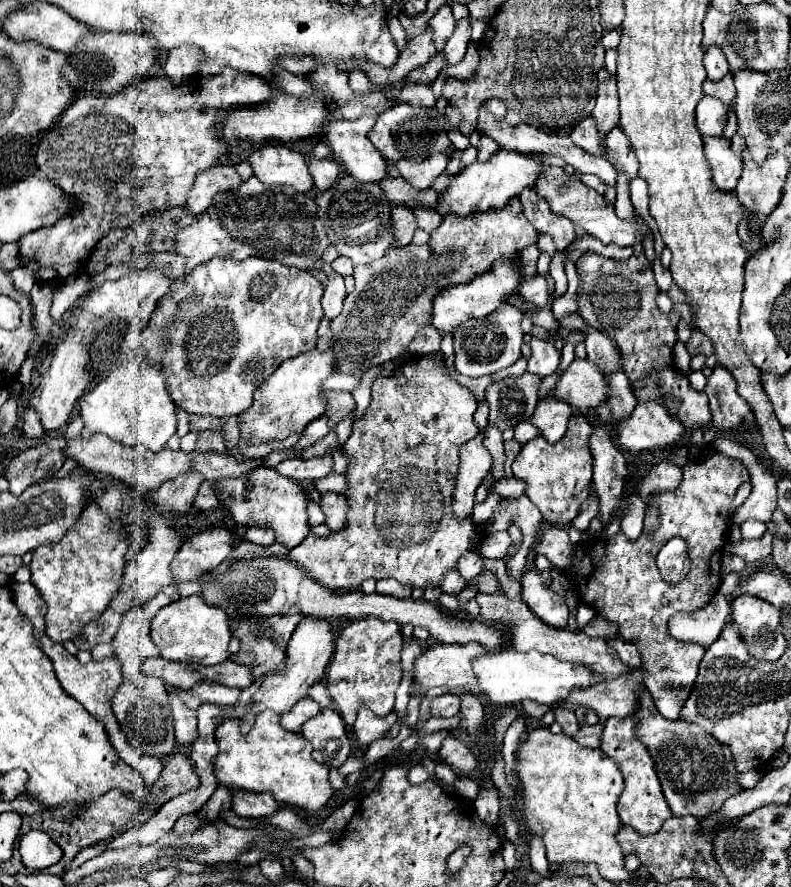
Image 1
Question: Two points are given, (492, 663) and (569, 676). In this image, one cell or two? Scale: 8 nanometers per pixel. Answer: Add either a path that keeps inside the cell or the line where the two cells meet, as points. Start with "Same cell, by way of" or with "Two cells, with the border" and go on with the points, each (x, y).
Same cell, by way of (564, 679)

